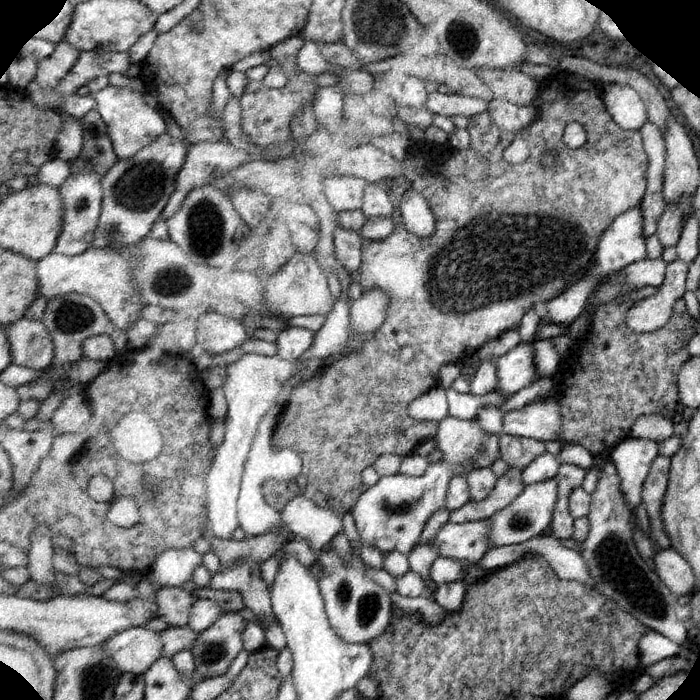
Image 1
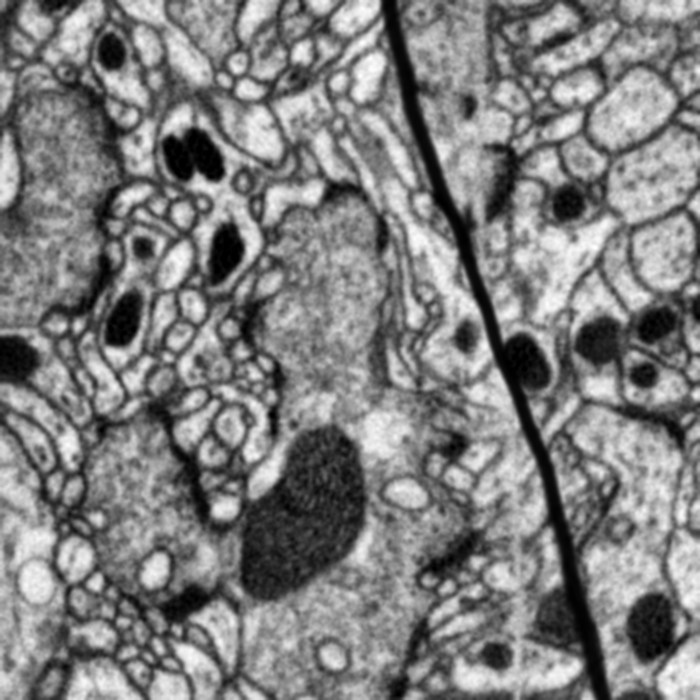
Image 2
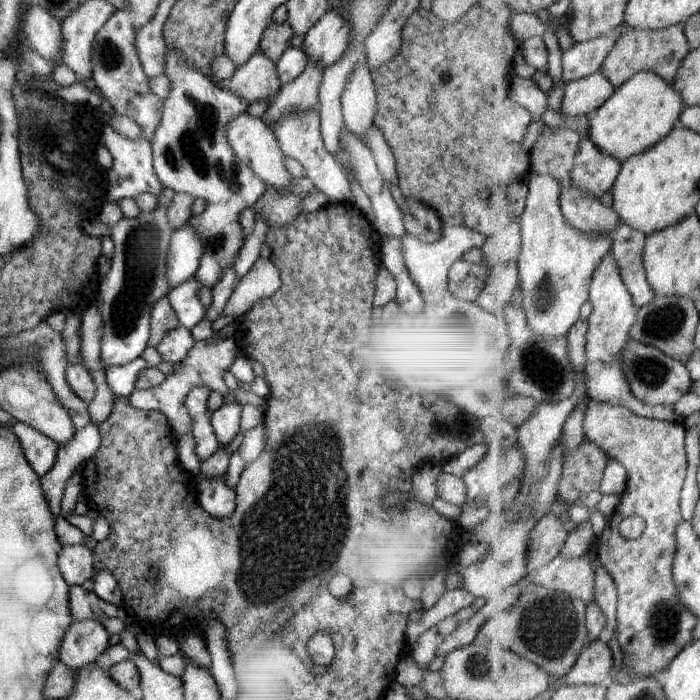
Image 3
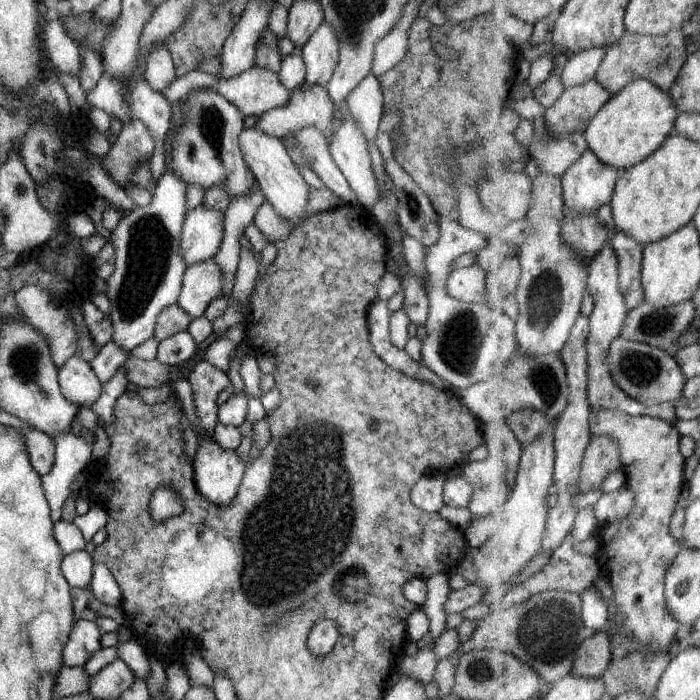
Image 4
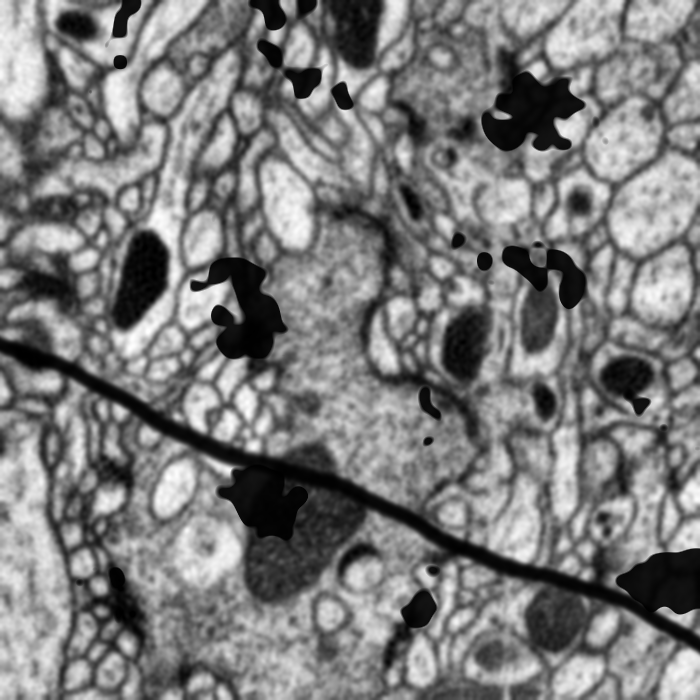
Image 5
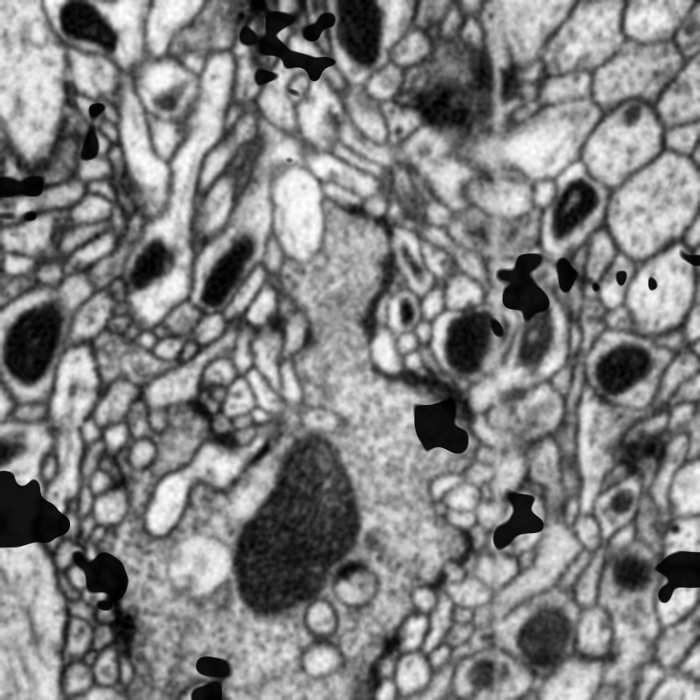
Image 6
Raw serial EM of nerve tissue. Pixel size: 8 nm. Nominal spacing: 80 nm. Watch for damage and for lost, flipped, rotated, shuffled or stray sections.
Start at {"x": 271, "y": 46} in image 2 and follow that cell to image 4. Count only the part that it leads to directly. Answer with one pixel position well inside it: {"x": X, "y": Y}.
{"x": 255, "y": 92}

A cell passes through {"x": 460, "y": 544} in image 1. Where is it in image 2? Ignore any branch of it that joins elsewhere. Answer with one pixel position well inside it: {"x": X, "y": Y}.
{"x": 177, "y": 263}

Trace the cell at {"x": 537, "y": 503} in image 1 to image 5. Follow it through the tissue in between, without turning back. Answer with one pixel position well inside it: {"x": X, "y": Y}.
{"x": 148, "y": 264}

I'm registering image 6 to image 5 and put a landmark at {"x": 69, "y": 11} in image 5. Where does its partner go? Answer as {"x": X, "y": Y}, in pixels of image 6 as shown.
{"x": 71, "y": 7}

